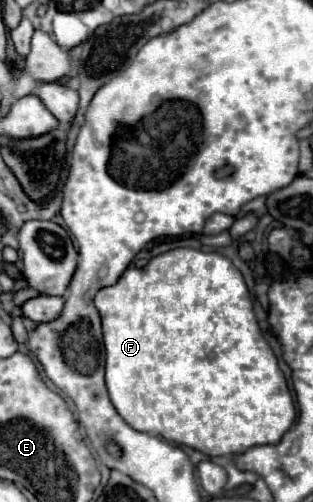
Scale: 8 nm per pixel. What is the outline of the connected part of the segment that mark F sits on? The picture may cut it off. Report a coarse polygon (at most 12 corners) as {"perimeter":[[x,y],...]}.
{"perimeter":[[174,248],[100,288],[106,388],[208,456],[296,410],[242,272]]}

